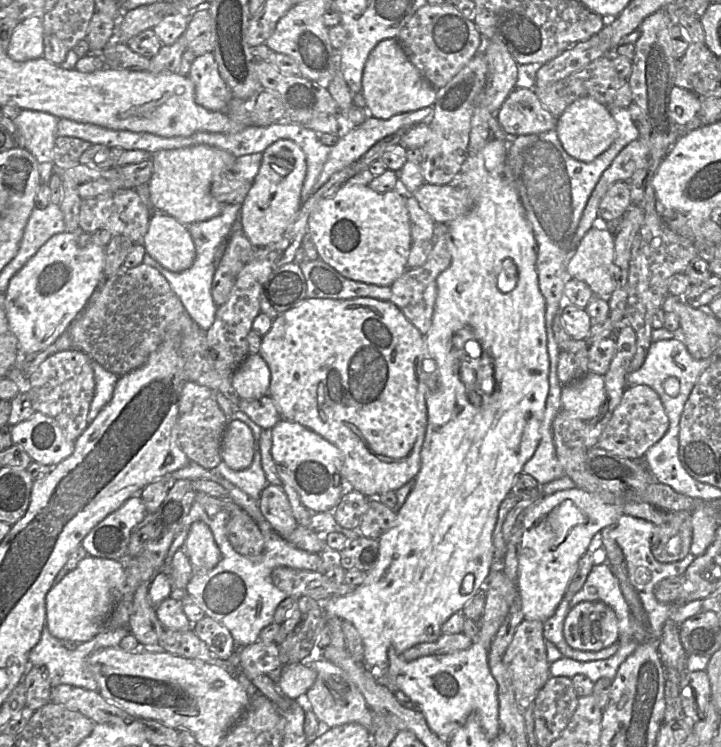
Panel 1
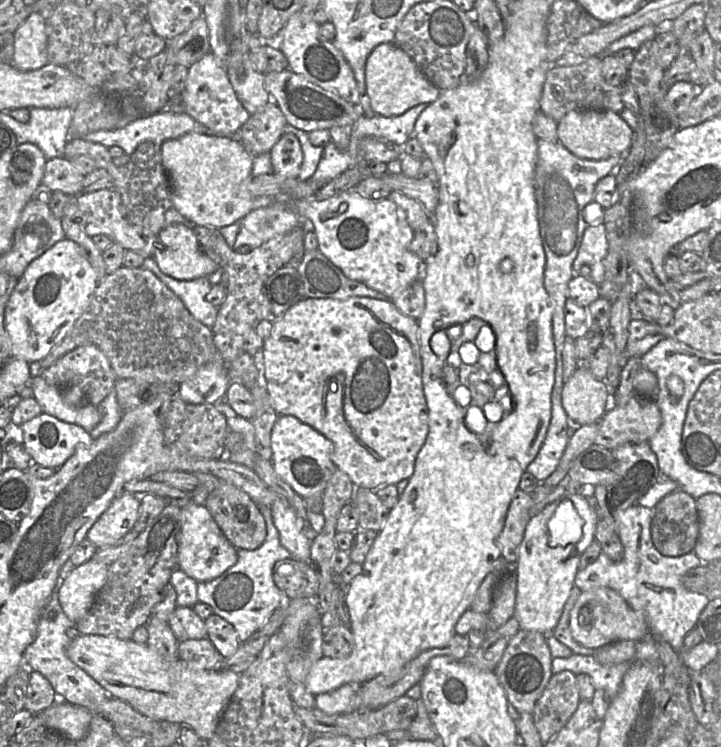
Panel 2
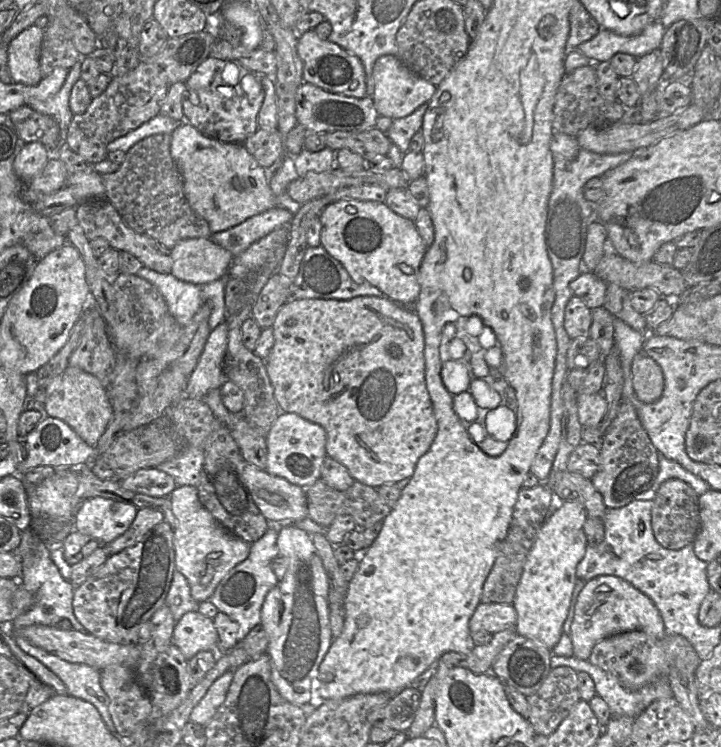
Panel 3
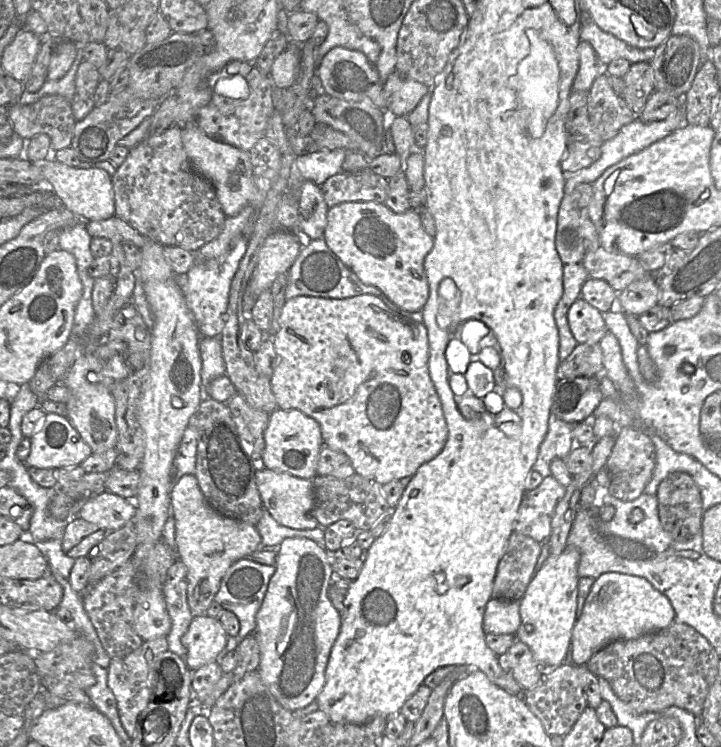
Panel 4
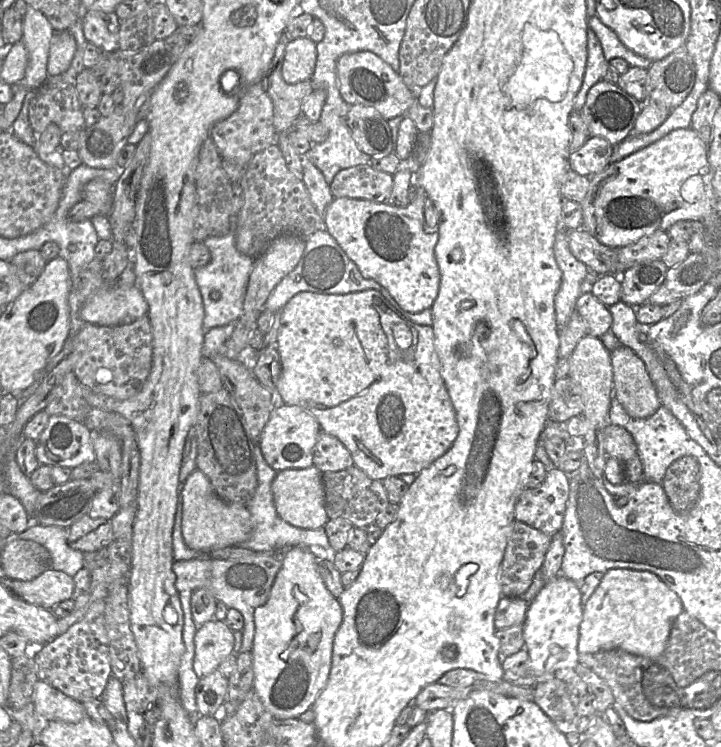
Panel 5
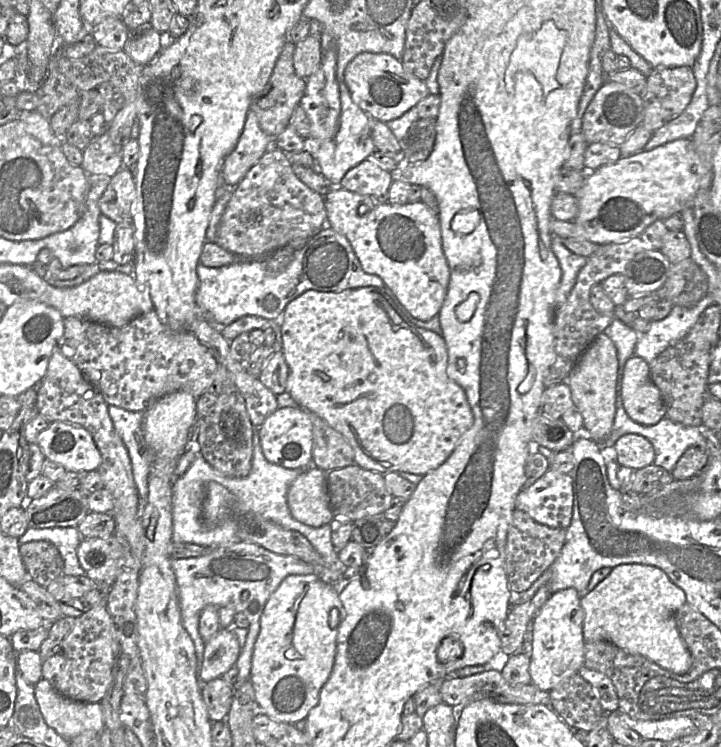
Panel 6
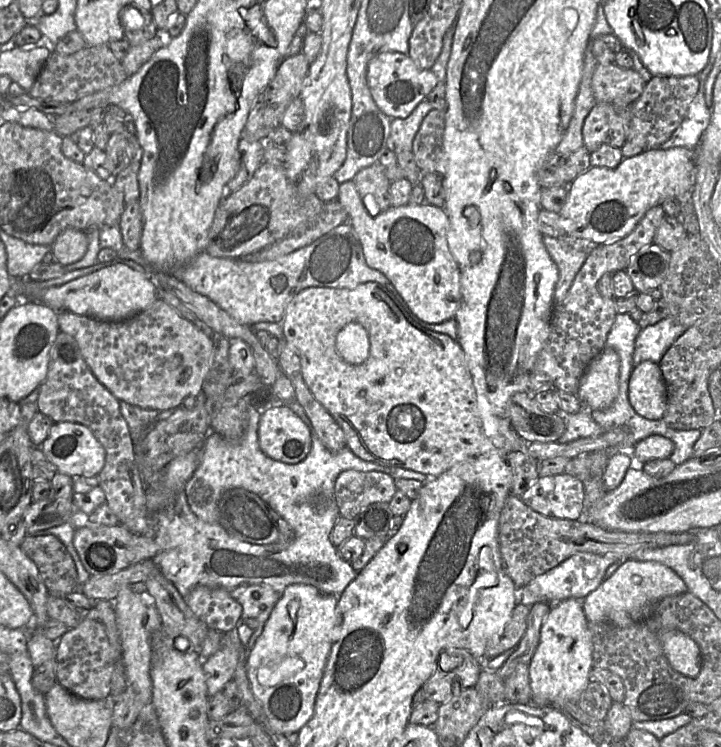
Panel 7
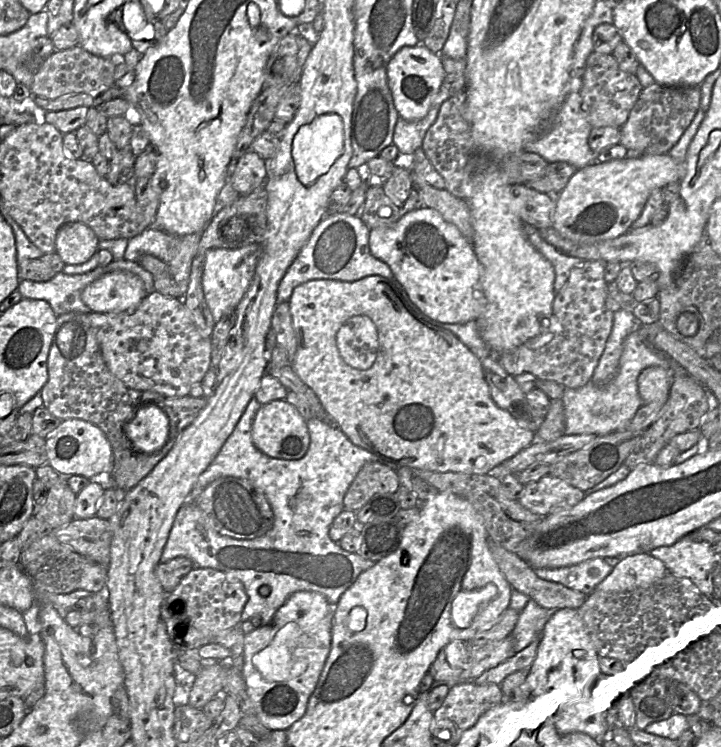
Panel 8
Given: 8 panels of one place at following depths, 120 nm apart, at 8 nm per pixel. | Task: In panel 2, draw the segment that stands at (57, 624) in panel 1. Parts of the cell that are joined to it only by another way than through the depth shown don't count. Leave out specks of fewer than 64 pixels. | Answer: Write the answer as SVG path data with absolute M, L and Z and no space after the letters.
M90 559L75 567L57 589L60 606L73 622L83 618L107 580L108 565Z

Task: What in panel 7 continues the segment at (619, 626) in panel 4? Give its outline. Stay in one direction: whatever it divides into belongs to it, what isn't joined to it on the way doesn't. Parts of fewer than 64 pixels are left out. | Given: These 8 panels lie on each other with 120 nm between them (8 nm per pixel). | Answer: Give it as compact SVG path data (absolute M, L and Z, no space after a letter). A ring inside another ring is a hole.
M628 559L621 561L617 570L581 603L588 622L609 622L625 627L646 620L653 607L662 599L687 591L681 577L668 566L658 562ZM672 629L659 636L665 656L677 672L695 677L702 667L702 656L699 646L685 633Z

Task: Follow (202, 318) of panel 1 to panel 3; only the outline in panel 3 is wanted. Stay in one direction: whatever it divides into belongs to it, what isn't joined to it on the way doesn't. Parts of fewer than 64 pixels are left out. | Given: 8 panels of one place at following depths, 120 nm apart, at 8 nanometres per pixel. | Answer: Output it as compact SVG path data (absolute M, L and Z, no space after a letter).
M143 266L137 275L153 284L164 297L169 312L181 326L187 326L202 306L202 286L177 279Z

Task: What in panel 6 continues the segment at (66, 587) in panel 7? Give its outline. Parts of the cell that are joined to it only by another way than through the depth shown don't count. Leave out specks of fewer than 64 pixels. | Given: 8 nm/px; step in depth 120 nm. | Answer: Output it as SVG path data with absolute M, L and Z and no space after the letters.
M34 540L20 544L20 554L31 579L45 588L64 574L61 554L49 541Z

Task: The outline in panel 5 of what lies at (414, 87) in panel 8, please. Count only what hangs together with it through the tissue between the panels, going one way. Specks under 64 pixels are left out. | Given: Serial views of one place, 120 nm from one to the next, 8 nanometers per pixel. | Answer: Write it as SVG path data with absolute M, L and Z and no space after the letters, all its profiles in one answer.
M360 51L342 55L337 61L336 71L337 86L346 103L373 107L386 120L402 115L417 102L419 90L409 87L399 72L372 52Z

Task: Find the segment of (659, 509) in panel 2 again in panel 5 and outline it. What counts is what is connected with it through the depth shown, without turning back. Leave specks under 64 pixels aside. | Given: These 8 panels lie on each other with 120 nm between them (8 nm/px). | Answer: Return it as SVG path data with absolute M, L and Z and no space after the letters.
M693 456L673 462L661 481L673 510L681 515L689 513L700 496L700 466Z

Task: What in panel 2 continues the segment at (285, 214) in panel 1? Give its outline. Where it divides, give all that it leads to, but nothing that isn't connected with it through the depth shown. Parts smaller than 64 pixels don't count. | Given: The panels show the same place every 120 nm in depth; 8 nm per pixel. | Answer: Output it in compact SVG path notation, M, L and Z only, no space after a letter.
M286 133L278 139L270 151L273 174L298 178L304 154L301 143L293 133Z

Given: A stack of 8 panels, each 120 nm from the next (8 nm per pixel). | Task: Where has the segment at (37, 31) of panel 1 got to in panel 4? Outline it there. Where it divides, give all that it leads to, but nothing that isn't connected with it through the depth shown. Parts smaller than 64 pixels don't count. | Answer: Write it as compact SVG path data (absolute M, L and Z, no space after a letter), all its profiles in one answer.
M21 29L6 47L1 65L16 80L24 83L30 76L42 39L26 29Z

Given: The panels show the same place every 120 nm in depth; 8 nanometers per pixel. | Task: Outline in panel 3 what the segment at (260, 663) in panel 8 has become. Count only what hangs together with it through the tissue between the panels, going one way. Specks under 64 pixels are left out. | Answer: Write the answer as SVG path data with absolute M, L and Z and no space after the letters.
M286 523L279 531L280 556L288 561L282 580L266 595L261 623L268 635L272 681L280 695L295 705L310 703L319 666L333 642L330 628L329 579L309 533Z

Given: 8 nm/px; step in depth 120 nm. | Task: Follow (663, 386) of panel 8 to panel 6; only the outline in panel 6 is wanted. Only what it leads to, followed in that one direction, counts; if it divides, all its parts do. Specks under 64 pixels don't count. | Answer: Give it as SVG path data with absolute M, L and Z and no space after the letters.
M631 356L623 369L621 400L628 416L642 425L654 425L665 417L661 393L651 380L650 365L641 357Z

